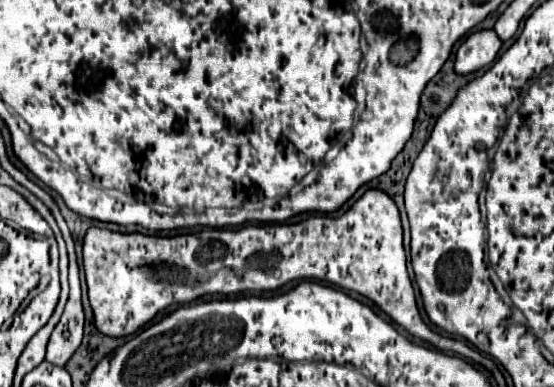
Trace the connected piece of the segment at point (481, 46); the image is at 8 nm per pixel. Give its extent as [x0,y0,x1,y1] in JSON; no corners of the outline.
[454,31,502,75]

